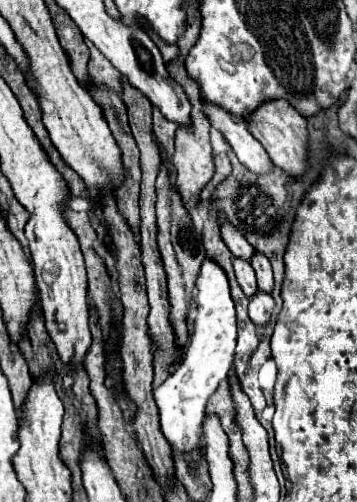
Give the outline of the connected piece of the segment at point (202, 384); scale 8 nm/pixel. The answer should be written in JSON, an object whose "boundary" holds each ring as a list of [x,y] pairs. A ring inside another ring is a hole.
{"boundary":[[[205,257],[201,271],[197,275],[197,315],[195,315],[195,333],[187,345],[185,357],[179,369],[169,375],[153,395],[159,407],[159,425],[167,443],[179,453],[191,453],[203,449],[201,421],[205,417],[205,405],[211,393],[219,383],[229,377],[235,355],[237,341],[237,323],[235,323],[235,303],[231,299],[231,287],[227,273],[211,257]]]}

